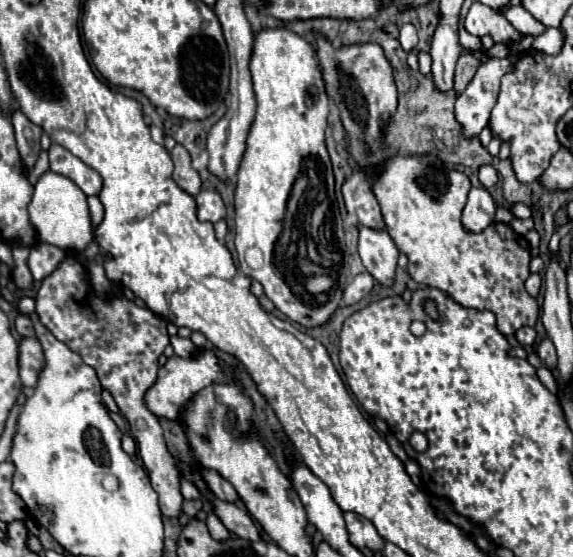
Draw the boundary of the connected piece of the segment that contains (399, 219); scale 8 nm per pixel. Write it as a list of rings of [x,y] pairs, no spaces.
[[[321,33],[313,37],[327,97],[333,99],[339,109],[349,139],[349,155],[355,169],[363,173],[377,169],[371,191],[381,205],[381,215],[391,239],[397,249],[409,257],[409,275],[417,283],[445,291],[463,307],[493,311],[497,329],[503,335],[513,335],[525,325],[533,327],[539,317],[539,305],[525,291],[531,261],[527,239],[515,233],[509,223],[491,223],[481,233],[465,231],[461,211],[471,189],[469,177],[461,171],[447,169],[435,155],[401,155],[385,149],[383,135],[397,109],[397,87],[391,63],[381,45],[335,47]]]

